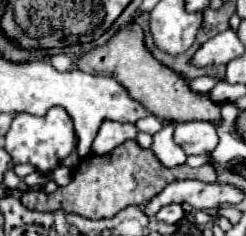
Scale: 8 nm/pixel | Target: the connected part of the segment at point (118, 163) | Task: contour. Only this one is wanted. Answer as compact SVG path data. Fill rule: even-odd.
M125 141L115 151L107 155L87 155L79 161L79 165L73 171L73 179L65 187L57 187L55 193L45 191L29 191L21 195L21 203L29 207L31 211L65 211L65 213L77 213L87 219L107 219L117 215L121 209L129 205L143 205L151 201L165 185L179 181L179 179L197 179L203 183L215 181L215 169L211 165L201 165L197 169L191 169L187 165L179 165L173 169L163 167L151 149L141 149L135 141Z

